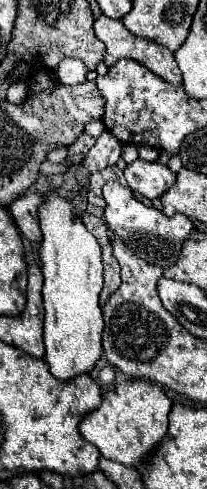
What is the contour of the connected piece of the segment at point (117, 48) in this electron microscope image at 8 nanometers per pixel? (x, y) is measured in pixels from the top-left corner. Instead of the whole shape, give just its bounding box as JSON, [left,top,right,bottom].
[94,16,182,84]

